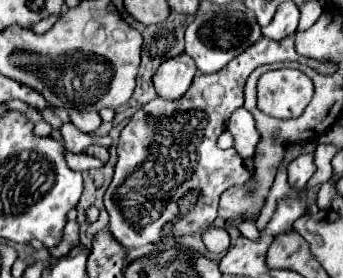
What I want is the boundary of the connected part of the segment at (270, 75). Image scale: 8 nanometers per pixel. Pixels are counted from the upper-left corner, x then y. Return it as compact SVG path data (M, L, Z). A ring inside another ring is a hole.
M282 68L282 70L272 70L260 76L258 80L258 108L274 118L299 117L305 107L309 104L314 94L314 84L312 80L300 72L300 70L290 70L290 68ZM272 102L282 102L282 108L272 108Z

